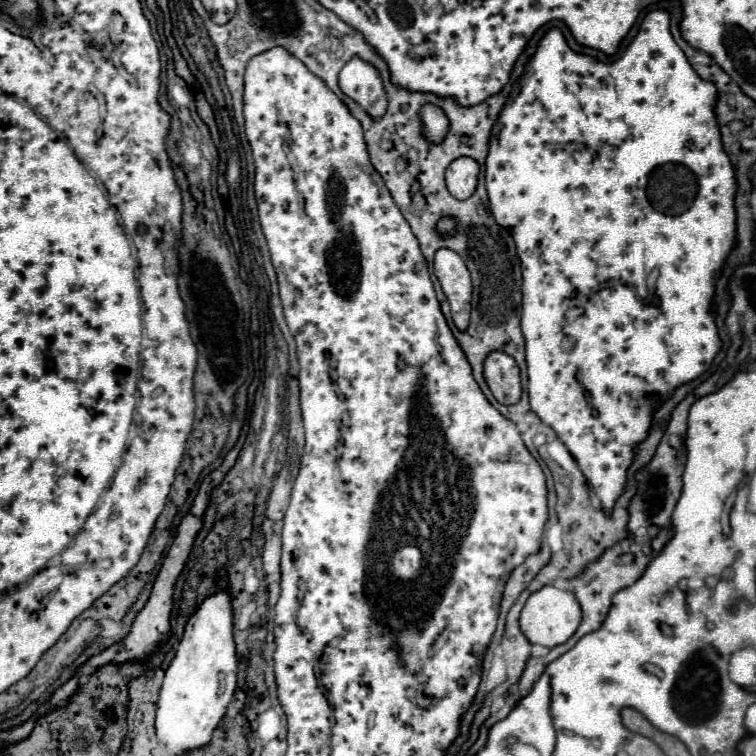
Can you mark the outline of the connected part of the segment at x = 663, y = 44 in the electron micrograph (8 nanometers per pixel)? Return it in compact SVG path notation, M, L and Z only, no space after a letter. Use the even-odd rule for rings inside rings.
M651 11L647 13L647 17L643 19L643 25L637 33L637 37L629 43L629 47L625 49L625 53L611 65L605 65L605 63L597 63L595 59L587 57L587 55L577 55L569 49L569 45L565 43L565 37L561 35L561 31L557 29L551 29L539 43L537 47L537 53L533 55L531 63L529 65L535 65L533 67L533 75L521 85L519 93L511 99L509 107L505 107L493 127L493 133L491 133L491 143L489 143L489 155L487 155L487 161L485 161L485 167L487 167L487 175L485 175L485 183L487 183L487 193L489 193L489 203L491 203L491 213L495 217L495 221L503 227L507 227L517 243L517 255L521 259L521 265L523 265L523 281L521 285L522 303L521 303L521 331L523 331L523 337L525 337L525 355L527 355L527 377L529 377L529 383L527 383L527 389L529 389L529 403L531 403L531 409L541 417L541 421L545 425L549 425L557 437L567 445L567 449L571 451L571 455L575 457L579 469L583 471L583 475L587 477L587 481L593 485L597 497L601 499L601 507L611 513L611 507L615 503L615 499L621 495L623 491L623 485L625 485L625 477L627 477L627 467L631 465L633 461L633 447L643 441L647 437L647 431L649 431L649 425L651 425L651 411L657 409L669 395L671 391L681 385L681 383L687 383L695 377L699 377L701 373L705 373L709 369L709 365L713 363L717 351L721 349L721 339L717 335L717 327L715 327L715 319L709 311L711 307L711 297L713 297L713 291L715 291L715 277L717 277L717 271L721 269L727 253L731 251L731 247L735 245L735 191L737 191L737 185L735 185L735 175L733 175L733 167L729 163L729 157L725 155L723 147L721 147L721 137L719 137L719 127L717 127L717 119L715 119L715 113L713 113L713 105L715 105L715 97L717 97L717 89L713 83L709 81L703 81L697 77L697 73L693 71L693 67L689 65L687 57L683 55L683 51L679 49L679 45L673 41L671 33L669 33L669 15L665 11ZM657 269L659 271L659 279L663 279L663 289L661 285L655 285L653 289L647 287L647 275Z

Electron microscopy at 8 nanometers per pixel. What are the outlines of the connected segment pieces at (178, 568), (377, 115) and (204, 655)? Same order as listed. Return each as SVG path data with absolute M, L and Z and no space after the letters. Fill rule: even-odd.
M205 481L205 483L201 485L201 489L199 489L199 493L197 493L197 497L195 497L195 501L193 501L189 513L181 519L181 523L179 523L179 527L177 527L177 535L175 535L175 539L173 539L173 545L171 545L171 549L169 549L169 553L167 553L167 557L165 557L165 561L163 561L163 565L161 565L161 569L159 569L159 575L157 575L155 583L153 583L151 597L149 597L149 601L145 603L145 607L139 611L139 615L135 617L129 635L127 635L123 641L119 641L119 643L107 647L107 649L99 653L99 655L93 655L89 661L85 661L85 663L77 669L77 673L69 679L69 683L65 683L63 689L59 689L59 691L55 691L55 693L51 695L51 699L49 699L51 709L53 709L53 707L59 707L59 705L65 705L65 701L75 693L75 689L77 689L77 675L83 675L83 673L91 675L91 673L95 673L101 665L111 663L111 661L123 663L123 661L131 661L131 659L143 659L143 657L149 655L153 649L157 649L159 643L167 641L167 637L169 637L169 615L171 615L171 605L173 605L173 597L171 597L171 595L173 595L173 585L175 585L179 573L183 571L183 565L185 565L185 561L187 561L187 557L189 557L189 551L191 551L191 547L193 547L193 541L195 541L195 537L197 537L197 531L201 529L201 515L203 515L207 503L209 503L209 481Z
M353 57L339 73L339 87L373 119L381 119L385 115L387 95L383 91L381 77L373 65L361 61L359 57Z
M227 591L207 595L189 617L177 653L165 671L157 701L157 737L171 755L203 747L223 719L237 687L237 653L233 639L233 605Z

